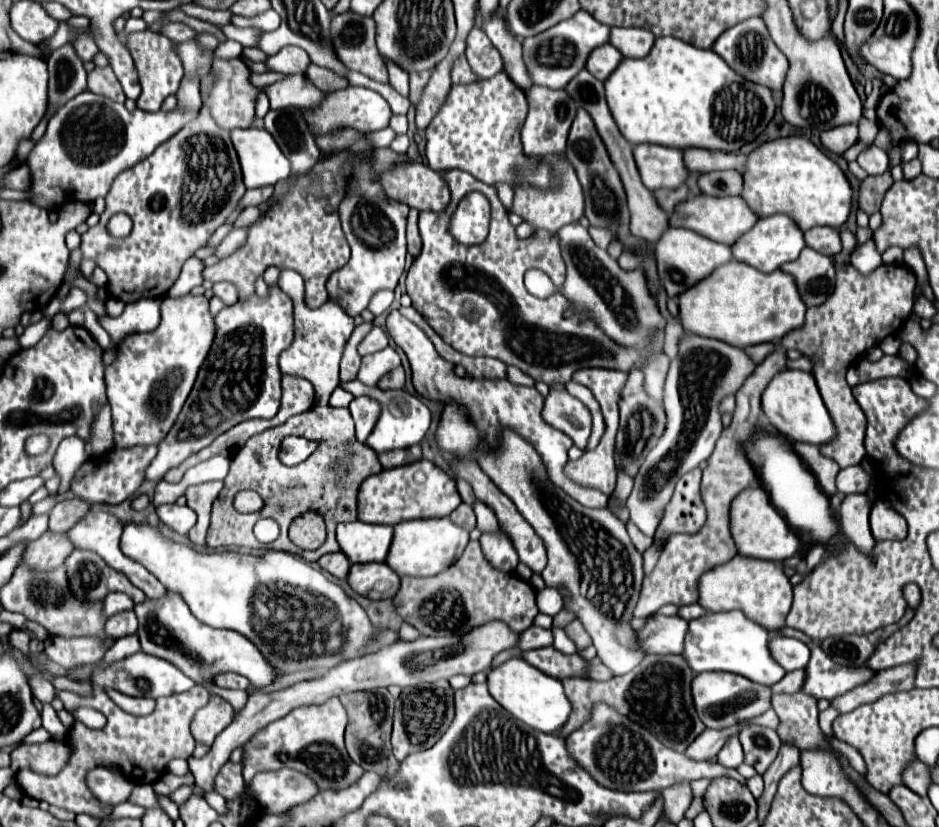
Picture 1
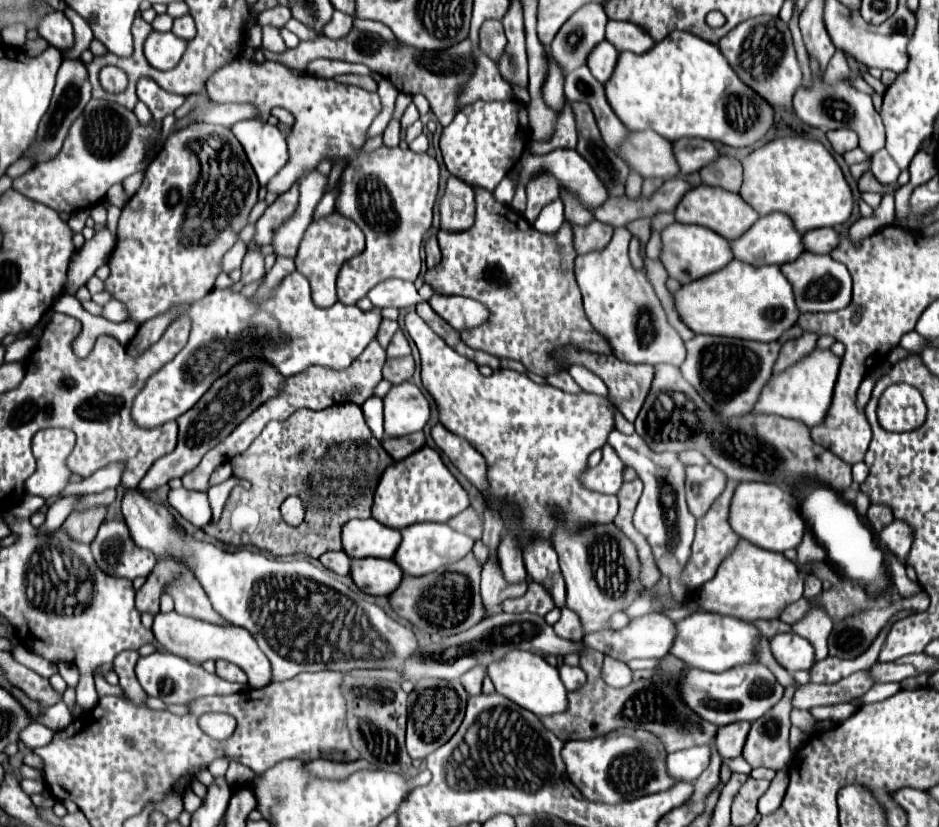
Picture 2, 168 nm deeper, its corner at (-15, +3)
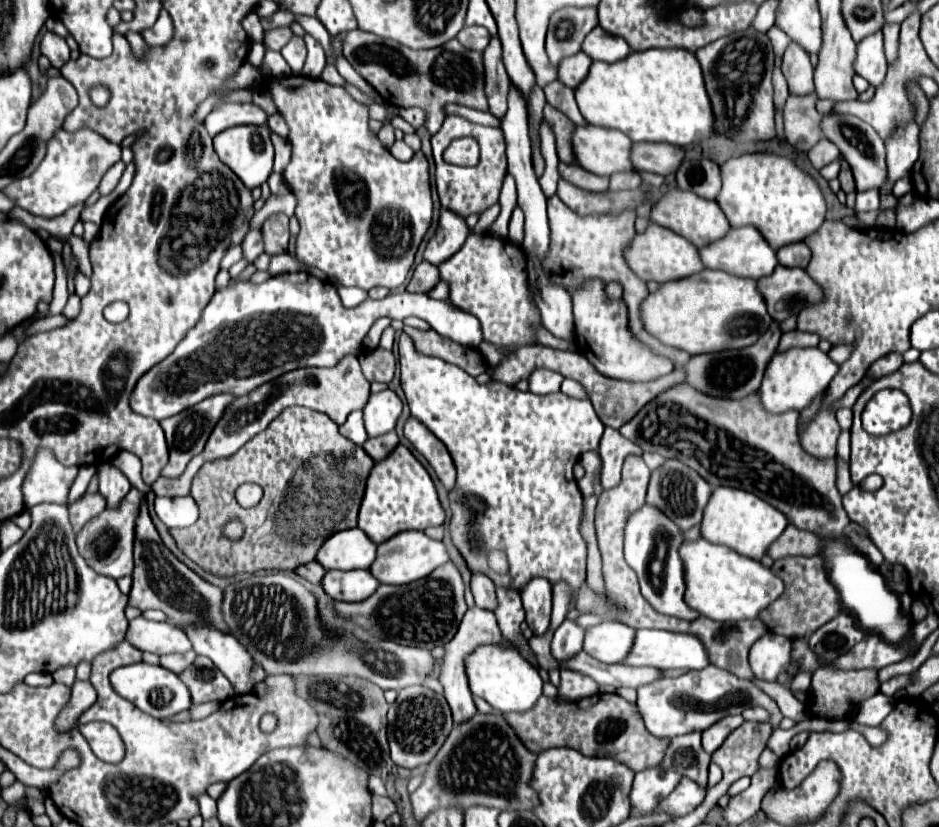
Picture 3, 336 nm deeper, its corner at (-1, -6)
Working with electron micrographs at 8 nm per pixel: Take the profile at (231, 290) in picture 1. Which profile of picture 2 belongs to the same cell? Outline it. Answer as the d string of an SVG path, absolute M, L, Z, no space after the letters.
M248 243L248 253L246 253L246 257L244 257L244 261L242 261L242 283L244 285L248 285L248 283L254 283L254 281L258 281L258 279L262 279L264 277L264 255L258 251L258 245L254 245L254 243Z

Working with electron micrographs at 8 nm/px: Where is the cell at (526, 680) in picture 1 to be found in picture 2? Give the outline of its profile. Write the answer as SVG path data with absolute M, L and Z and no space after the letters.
M510 651L502 661L488 667L488 675L500 695L508 697L538 717L564 713L568 709L568 691L558 675L558 669L546 663L540 655L530 651Z

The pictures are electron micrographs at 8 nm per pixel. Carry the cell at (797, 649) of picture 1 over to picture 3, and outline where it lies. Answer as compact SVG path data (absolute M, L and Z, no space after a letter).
M766 632L766 636L756 640L754 648L750 648L750 668L754 676L760 680L776 680L780 670L784 670L790 662L790 650L790 638Z

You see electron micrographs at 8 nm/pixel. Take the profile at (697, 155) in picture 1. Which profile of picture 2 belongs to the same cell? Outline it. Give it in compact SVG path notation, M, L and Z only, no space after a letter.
M678 139L672 145L682 173L696 173L720 155L716 145L706 139Z

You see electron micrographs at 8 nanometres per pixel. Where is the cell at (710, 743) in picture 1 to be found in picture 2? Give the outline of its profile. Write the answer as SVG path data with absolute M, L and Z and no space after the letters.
M708 745L682 749L668 755L668 773L682 781L694 781L710 763L712 749Z

